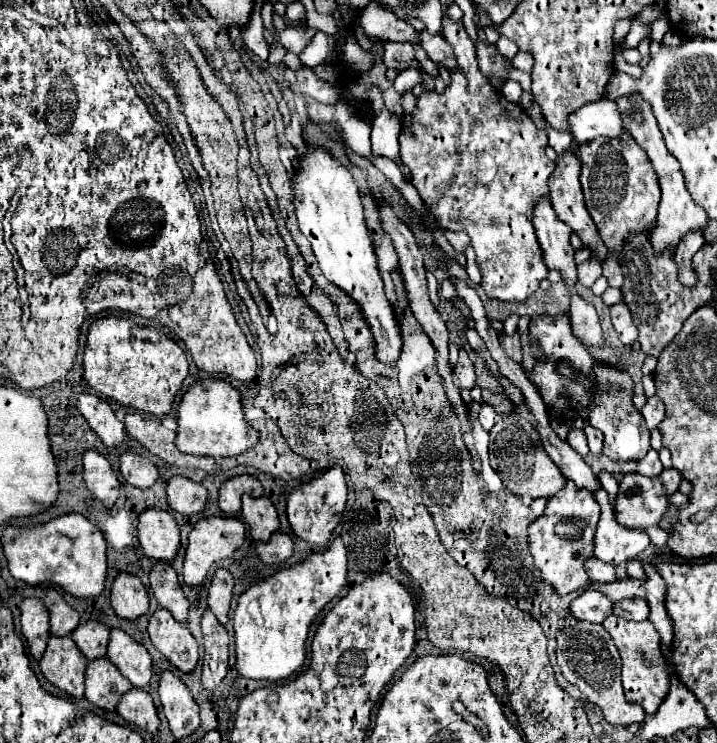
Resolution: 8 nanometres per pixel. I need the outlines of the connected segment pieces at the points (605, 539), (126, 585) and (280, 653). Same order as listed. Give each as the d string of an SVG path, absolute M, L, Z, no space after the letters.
M599 487L593 493L593 497L601 505L601 519L597 523L597 533L595 533L595 557L611 565L637 559L639 553L643 553L643 549L649 545L647 533L617 527L617 521L613 517L613 509L609 503L609 495L603 487Z
M121 571L111 585L111 607L119 617L135 619L149 609L149 595L139 577Z
M335 537L327 551L313 553L305 561L291 565L287 569L281 569L279 573L261 579L253 585L249 585L237 599L237 607L233 613L233 629L235 629L235 653L237 661L235 667L239 675L247 679L285 679L293 671L297 671L303 665L305 659L305 639L309 625L313 623L315 615L345 587L347 583L347 551L341 537Z

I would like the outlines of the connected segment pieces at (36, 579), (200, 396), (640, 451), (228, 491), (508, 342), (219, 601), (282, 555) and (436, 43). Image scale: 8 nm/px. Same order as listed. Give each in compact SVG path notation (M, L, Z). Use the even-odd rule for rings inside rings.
M67 513L41 525L7 525L1 545L11 575L29 585L57 583L73 597L97 597L105 587L107 543L99 527L95 527L81 513Z
M199 379L181 397L177 409L177 439L175 445L183 453L209 455L209 457L233 457L251 449L259 433L245 421L241 393L221 379Z
M601 361L593 363L593 379L579 377L579 381L591 385L591 409L589 423L603 431L603 453L613 461L639 461L649 451L649 429L645 427L643 415L633 405L633 379L627 371ZM603 373L603 375L601 375Z
M239 475L239 477L227 479L219 487L219 499L217 499L217 503L219 503L219 507L225 513L237 513L241 509L241 495L243 493L259 497L259 495L263 495L263 487L251 475Z
M515 333L513 337L503 337L501 345L503 345L505 353L507 353L511 359L515 359L515 361L521 363L521 345L519 345L519 335L517 335L517 333Z
M217 569L211 577L211 583L209 583L209 607L221 625L225 625L229 619L231 591L233 591L231 573L227 569Z
M275 531L269 541L265 541L265 543L257 541L255 547L257 547L257 553L263 563L277 565L277 563L283 563L287 557L291 557L293 539L283 531Z
M419 31L419 43L435 63L445 65L447 69L451 69L455 65L451 45L445 41L443 35L431 35L427 31Z

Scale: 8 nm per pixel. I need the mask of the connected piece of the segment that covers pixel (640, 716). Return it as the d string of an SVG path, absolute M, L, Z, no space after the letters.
M573 621L571 625L557 631L557 665L563 677L575 685L585 699L601 707L605 719L615 727L627 727L631 723L641 723L645 719L645 711L639 705L627 703L621 687L621 657L619 651L603 629L603 625L595 625L589 621Z

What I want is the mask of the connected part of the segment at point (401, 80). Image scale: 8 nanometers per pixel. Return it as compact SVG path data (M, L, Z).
M409 68L403 70L394 80L394 89L399 93L411 91L417 84L420 84L422 78L422 68Z

